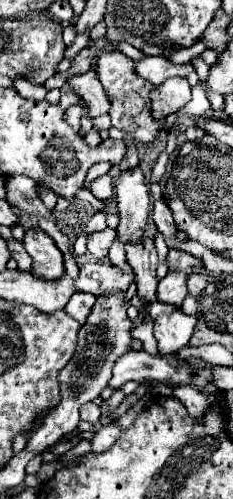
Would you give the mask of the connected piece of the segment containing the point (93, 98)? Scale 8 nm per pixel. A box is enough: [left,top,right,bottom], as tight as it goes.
[67,71,111,119]

